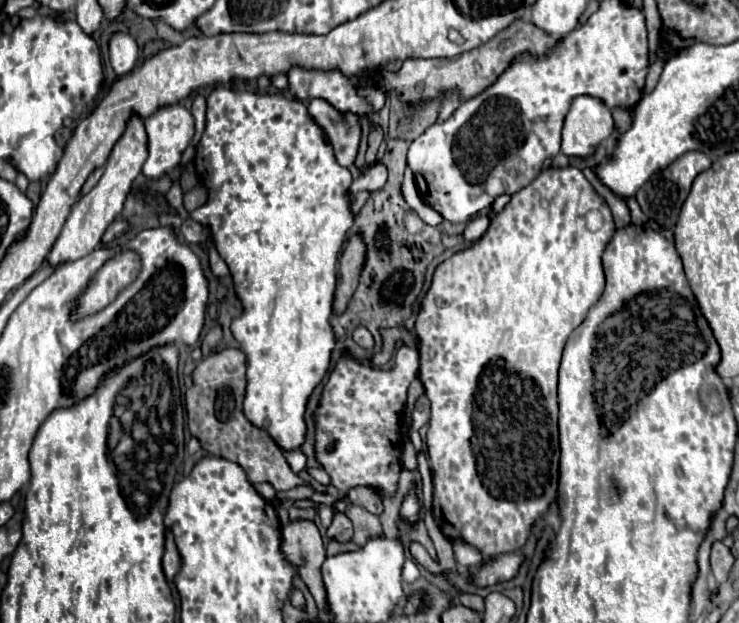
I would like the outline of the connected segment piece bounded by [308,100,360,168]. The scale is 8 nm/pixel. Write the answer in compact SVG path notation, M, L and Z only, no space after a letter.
M310 100L308 114L322 128L328 144L334 148L336 162L344 168L352 166L360 142L358 120L354 120L354 116L338 116L338 112L324 100Z

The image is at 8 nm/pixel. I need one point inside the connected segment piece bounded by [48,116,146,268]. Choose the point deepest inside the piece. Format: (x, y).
(94, 212)

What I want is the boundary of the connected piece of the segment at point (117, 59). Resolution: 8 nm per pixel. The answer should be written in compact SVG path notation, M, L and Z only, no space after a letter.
M114 34L110 40L110 62L118 76L128 74L138 60L138 44L128 34Z

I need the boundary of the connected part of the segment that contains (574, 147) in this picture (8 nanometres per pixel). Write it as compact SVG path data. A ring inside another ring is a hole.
M576 96L564 120L562 152L566 156L590 156L612 130L612 112L600 98Z

